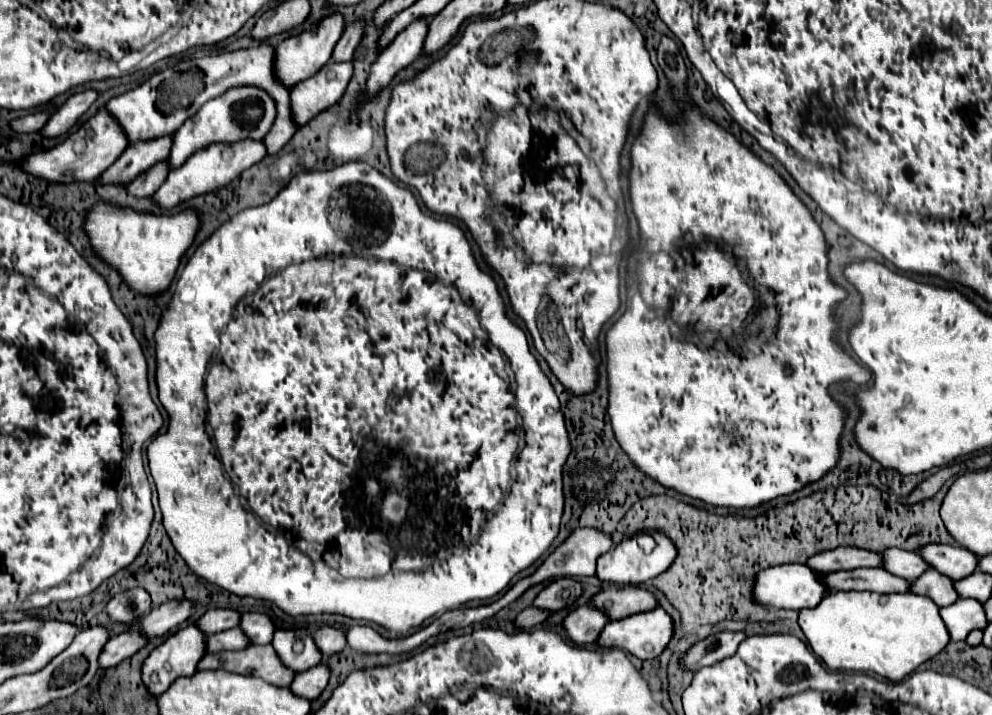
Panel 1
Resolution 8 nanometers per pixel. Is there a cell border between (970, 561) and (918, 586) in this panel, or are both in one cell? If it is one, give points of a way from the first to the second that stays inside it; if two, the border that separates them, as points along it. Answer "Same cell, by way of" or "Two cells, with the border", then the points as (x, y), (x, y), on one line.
Two cells, with the border (930, 568), (936, 569), (936, 571), (942, 573), (943, 576), (950, 577), (950, 579), (954, 580), (955, 582)

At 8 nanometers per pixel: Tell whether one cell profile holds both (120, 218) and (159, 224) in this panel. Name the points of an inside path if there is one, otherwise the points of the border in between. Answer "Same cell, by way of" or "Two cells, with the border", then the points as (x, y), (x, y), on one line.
Same cell, by way of (150, 222)

